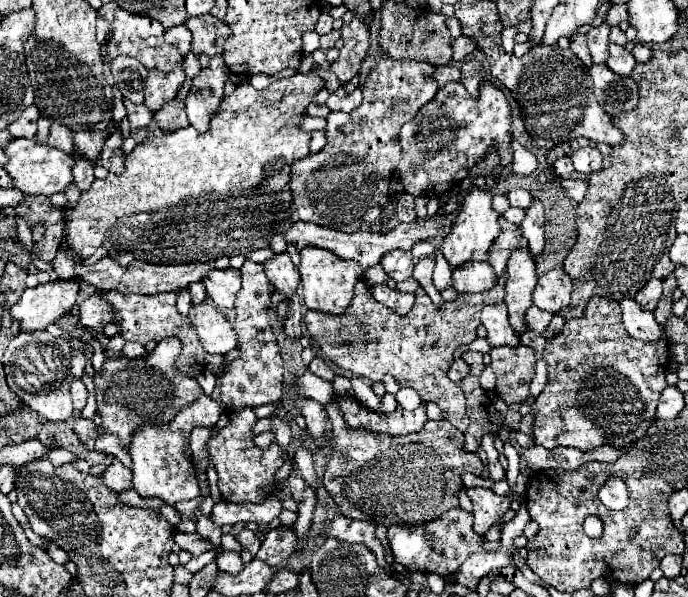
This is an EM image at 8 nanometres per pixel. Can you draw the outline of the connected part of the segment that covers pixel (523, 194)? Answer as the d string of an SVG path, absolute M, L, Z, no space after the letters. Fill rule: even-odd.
M510 190L508 192L508 202L510 206L518 206L518 208L528 208L532 202L532 196L528 190Z

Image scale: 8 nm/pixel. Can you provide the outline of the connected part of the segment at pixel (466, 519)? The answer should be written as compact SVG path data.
M452 508L446 512L446 516L440 516L438 520L432 520L430 524L418 524L418 526L406 526L396 524L388 528L388 542L394 554L394 560L402 564L408 570L420 570L420 572L436 573L442 577L456 574L462 562L474 554L484 552L482 542L484 538L472 530L472 514L464 512L462 508Z

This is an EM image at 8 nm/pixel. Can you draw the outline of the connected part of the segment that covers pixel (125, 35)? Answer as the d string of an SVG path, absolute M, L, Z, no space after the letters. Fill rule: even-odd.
M118 8L114 14L114 22L112 22L112 36L110 36L110 42L106 44L108 56L110 56L110 60L114 60L120 54L128 54L128 56L138 58L148 70L172 72L184 60L184 56L178 52L178 48L174 48L172 44L168 44L164 40L164 32L166 30L158 20Z

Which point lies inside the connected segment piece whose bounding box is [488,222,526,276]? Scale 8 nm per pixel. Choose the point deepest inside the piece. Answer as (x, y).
(511, 238)

